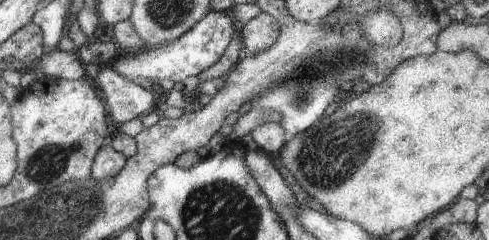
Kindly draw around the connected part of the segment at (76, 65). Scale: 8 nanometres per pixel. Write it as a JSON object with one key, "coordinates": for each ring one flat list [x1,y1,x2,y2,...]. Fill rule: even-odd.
{"coordinates":[[54,49,40,61,38,70,46,77,75,81,83,79,86,73,85,66,80,62,76,50,61,52,59,49]]}

